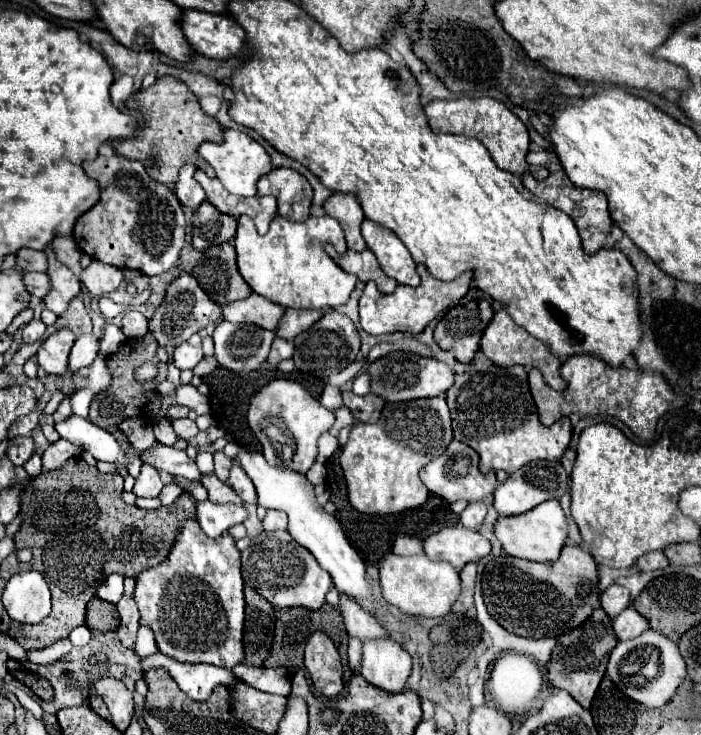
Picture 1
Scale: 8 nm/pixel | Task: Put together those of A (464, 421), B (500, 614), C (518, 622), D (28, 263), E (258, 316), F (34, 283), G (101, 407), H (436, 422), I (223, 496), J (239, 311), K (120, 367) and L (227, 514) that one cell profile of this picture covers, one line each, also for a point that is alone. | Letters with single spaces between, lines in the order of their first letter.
A
B C
D
E J
F
G K
H
I
L

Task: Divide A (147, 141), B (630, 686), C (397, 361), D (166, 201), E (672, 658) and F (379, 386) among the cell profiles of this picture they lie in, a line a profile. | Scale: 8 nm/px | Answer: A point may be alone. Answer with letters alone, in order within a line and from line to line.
A
B E
C F
D

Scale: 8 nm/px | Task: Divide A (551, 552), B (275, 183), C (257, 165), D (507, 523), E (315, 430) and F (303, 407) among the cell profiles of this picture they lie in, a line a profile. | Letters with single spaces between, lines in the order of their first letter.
A D
B
C
E F

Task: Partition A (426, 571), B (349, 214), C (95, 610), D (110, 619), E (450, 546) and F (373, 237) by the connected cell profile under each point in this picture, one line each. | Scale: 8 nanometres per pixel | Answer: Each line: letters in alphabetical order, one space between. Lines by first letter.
A
B
C D
E
F

